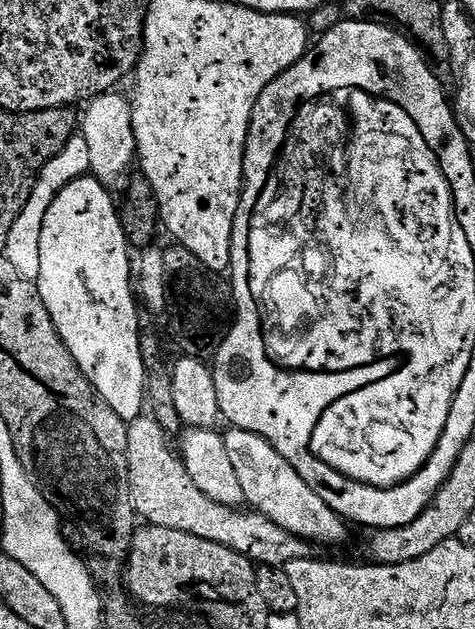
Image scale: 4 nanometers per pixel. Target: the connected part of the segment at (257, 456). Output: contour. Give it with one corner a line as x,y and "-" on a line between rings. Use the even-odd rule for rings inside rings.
235,429
225,430
223,437
226,441
226,453
230,453
230,462
238,472
238,482
242,485
244,503
251,510
270,517
270,521
274,521
274,525
282,525
282,529
294,533
299,539
308,540
309,544
340,543
343,541
345,520
341,519
329,504
324,503
322,497
318,493
314,493
310,489
310,485
306,485
306,481
302,481
302,477
298,477
296,470
275,451
270,445
270,441
266,441
249,431
237,431

